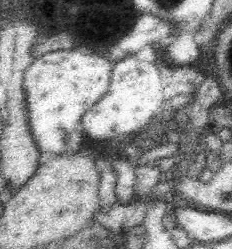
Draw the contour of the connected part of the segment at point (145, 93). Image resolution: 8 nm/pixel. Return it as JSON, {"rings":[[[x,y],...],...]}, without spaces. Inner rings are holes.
{"rings":[[[159,49],[158,55],[156,61],[144,61],[135,53],[128,53],[124,57],[125,60],[114,63],[108,92],[85,112],[79,122],[81,131],[91,136],[93,140],[118,138],[125,142],[137,132],[141,132],[152,118],[157,117],[162,106],[168,102],[167,82],[163,80],[159,71],[159,63],[166,63],[166,58],[163,50]]]}

